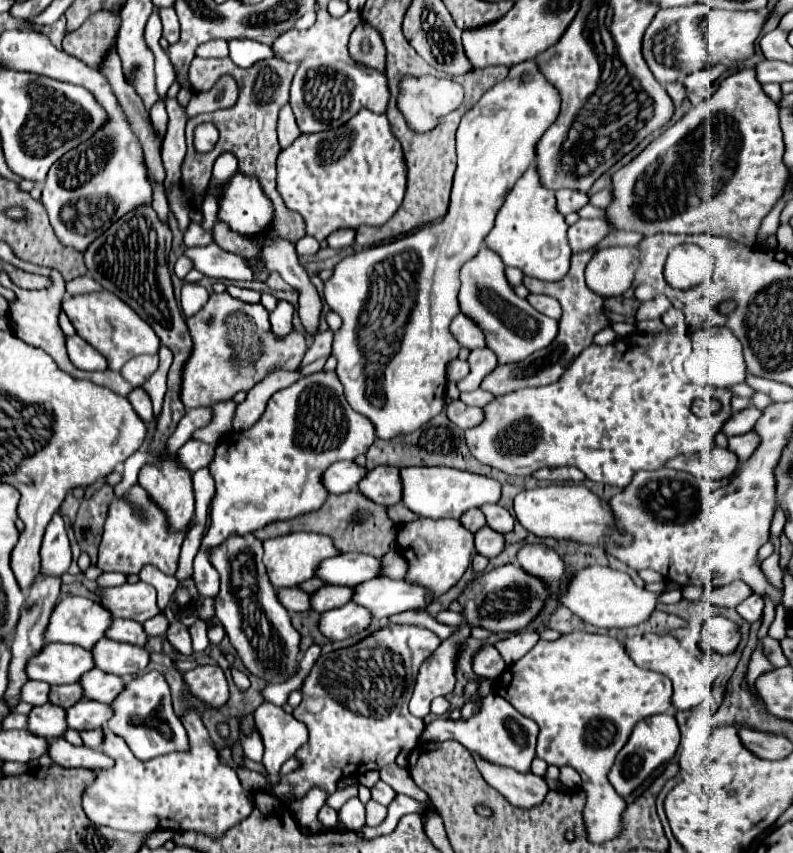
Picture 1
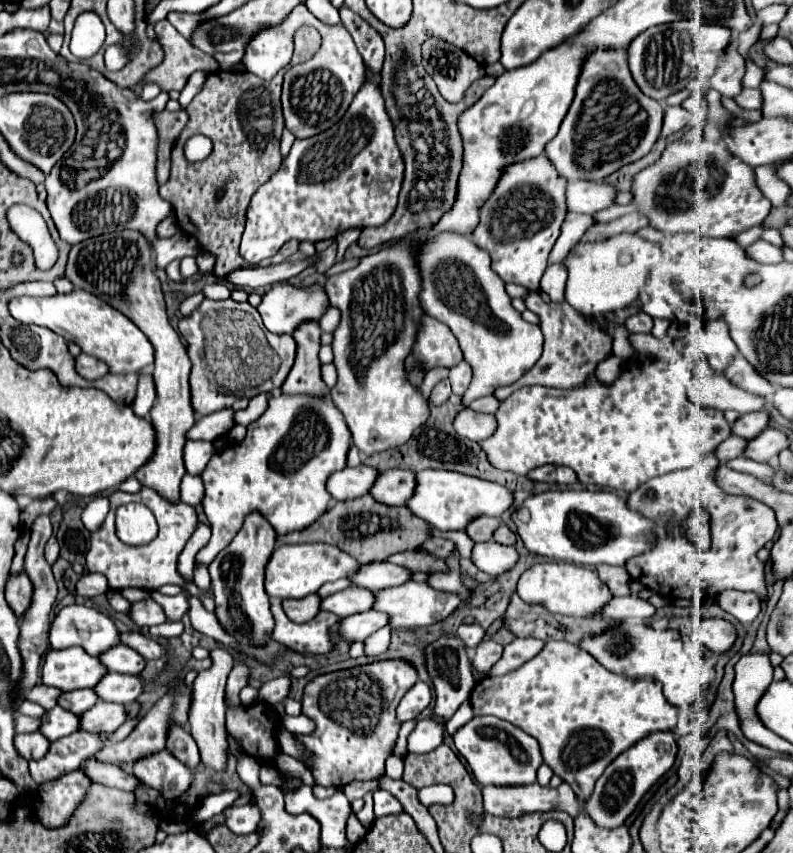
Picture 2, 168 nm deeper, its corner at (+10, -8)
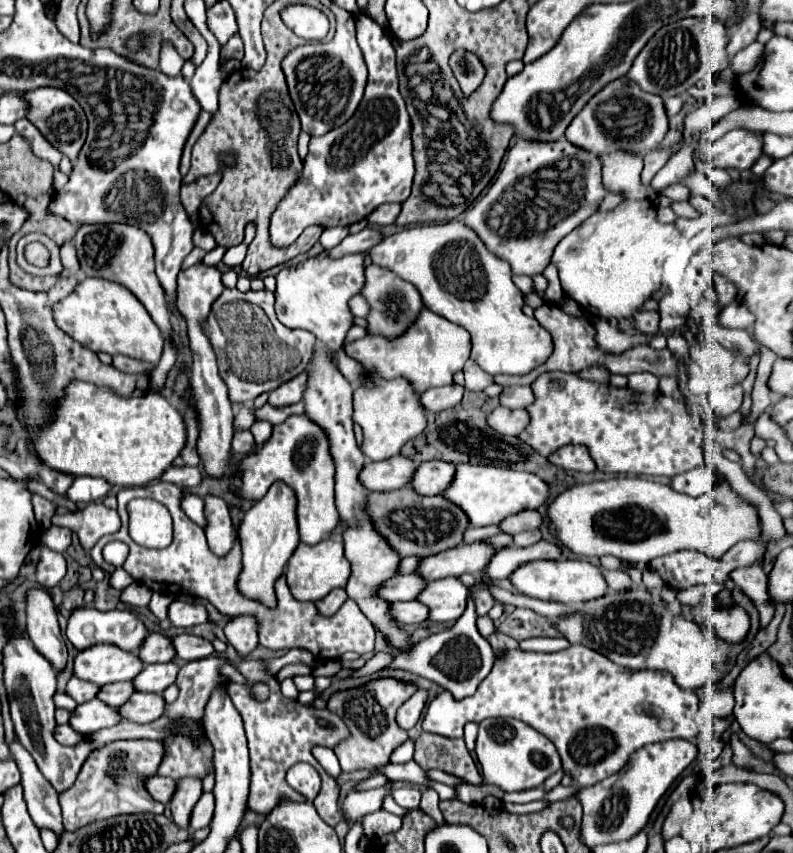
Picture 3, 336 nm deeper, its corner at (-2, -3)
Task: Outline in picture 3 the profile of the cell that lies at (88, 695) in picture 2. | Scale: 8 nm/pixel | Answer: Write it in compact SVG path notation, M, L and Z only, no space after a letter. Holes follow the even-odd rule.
M115 682L115 684L103 686L101 692L97 694L97 698L103 700L105 704L113 706L113 708L119 708L131 698L133 692L137 692L137 690L135 690L135 686L131 682Z

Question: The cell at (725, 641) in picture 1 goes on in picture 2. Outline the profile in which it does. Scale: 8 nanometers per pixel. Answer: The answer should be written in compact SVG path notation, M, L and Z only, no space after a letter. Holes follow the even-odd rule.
M703 619L701 623L701 633L703 633L703 645L713 651L713 653L725 653L731 649L735 643L735 629L729 621L725 619Z

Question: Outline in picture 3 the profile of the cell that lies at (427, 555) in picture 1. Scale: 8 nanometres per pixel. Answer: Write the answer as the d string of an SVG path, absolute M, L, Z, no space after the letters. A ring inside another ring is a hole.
M477 590L477 592L473 592L475 596L475 604L477 604L477 614L479 616L487 616L487 612L493 608L493 604L495 604L495 600L493 600L493 596L491 596L491 592L489 590Z

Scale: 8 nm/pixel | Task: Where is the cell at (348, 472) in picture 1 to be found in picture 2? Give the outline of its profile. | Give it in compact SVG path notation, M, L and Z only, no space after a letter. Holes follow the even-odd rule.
M359 465L355 469L345 467L341 471L331 473L331 477L327 479L327 491L335 501L355 499L365 495L371 489L375 477L377 477L377 471L373 467L367 467L367 465Z

